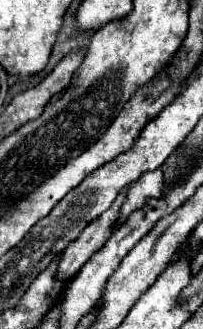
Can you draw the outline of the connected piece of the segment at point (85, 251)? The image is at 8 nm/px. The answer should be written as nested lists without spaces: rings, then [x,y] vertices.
[[[125,189],[117,195],[113,205],[101,217],[93,219],[83,229],[81,237],[77,237],[77,241],[73,241],[73,245],[69,245],[69,249],[61,253],[61,261],[59,261],[61,281],[71,279],[91,259],[91,255],[97,253],[101,245],[105,245],[105,241],[111,237],[109,229],[113,229],[113,221],[117,221],[117,209],[121,209],[121,201],[125,201]]]

